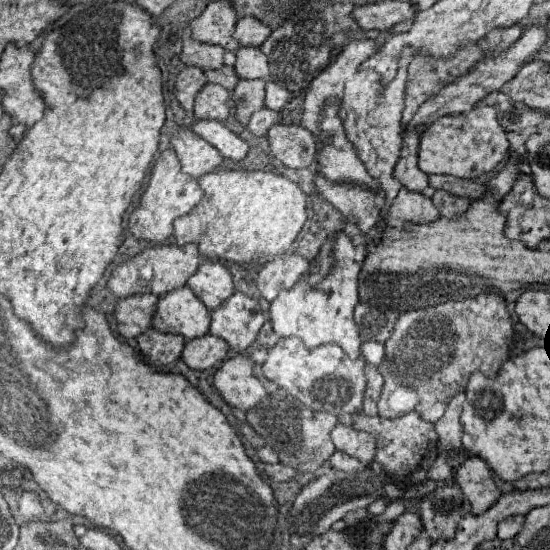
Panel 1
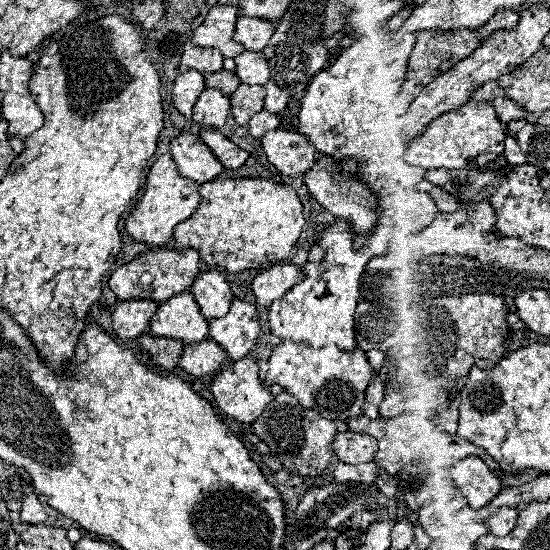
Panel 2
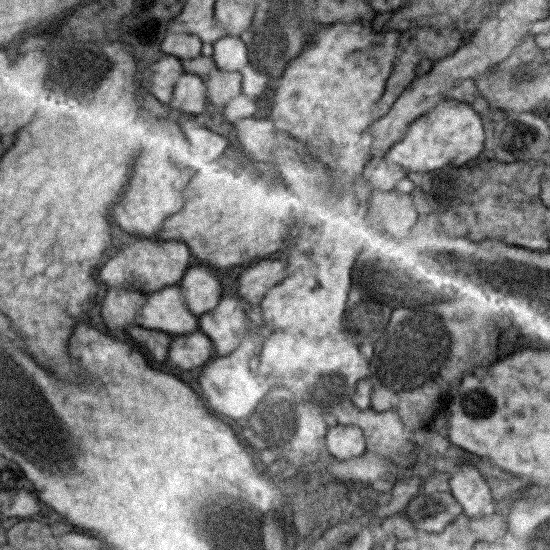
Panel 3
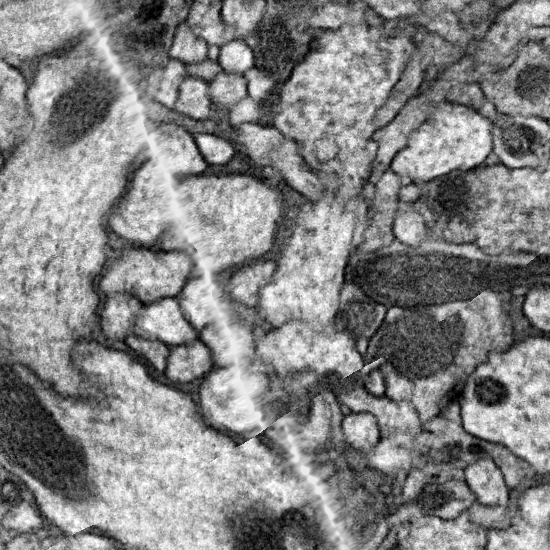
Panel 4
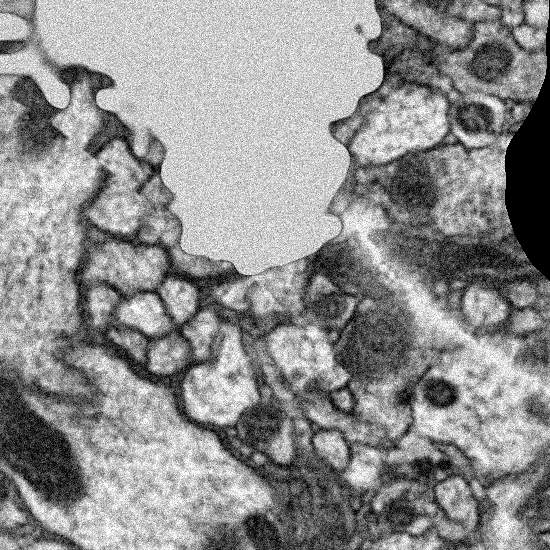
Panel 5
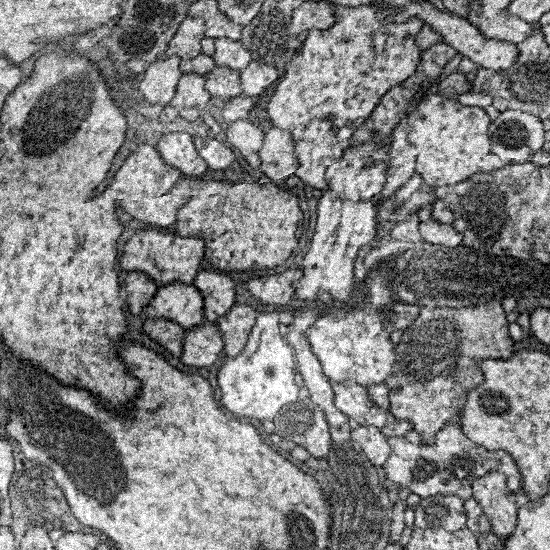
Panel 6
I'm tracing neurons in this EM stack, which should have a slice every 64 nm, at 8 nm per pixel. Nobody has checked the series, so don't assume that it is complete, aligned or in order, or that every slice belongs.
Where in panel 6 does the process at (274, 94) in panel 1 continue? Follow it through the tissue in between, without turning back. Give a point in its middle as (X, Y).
(257, 78)

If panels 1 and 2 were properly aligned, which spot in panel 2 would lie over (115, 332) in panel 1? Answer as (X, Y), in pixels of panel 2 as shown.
(116, 338)

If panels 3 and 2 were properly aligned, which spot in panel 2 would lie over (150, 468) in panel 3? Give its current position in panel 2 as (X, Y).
(159, 474)

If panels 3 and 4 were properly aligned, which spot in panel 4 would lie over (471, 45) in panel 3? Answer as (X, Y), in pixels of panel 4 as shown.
(478, 50)

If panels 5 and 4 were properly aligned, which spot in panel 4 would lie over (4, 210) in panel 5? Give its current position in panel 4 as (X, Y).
(23, 215)

